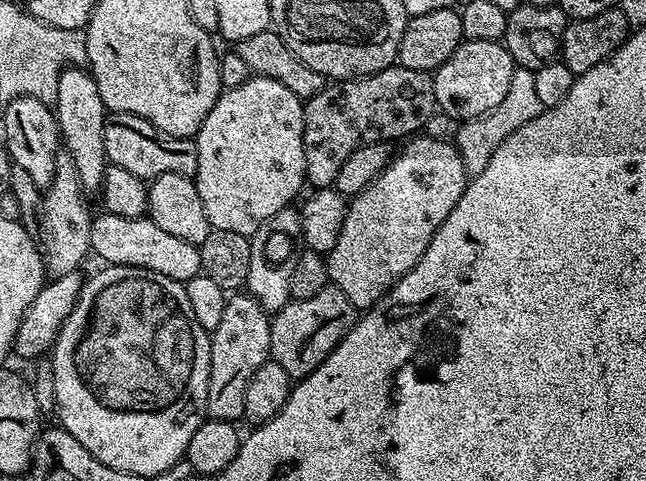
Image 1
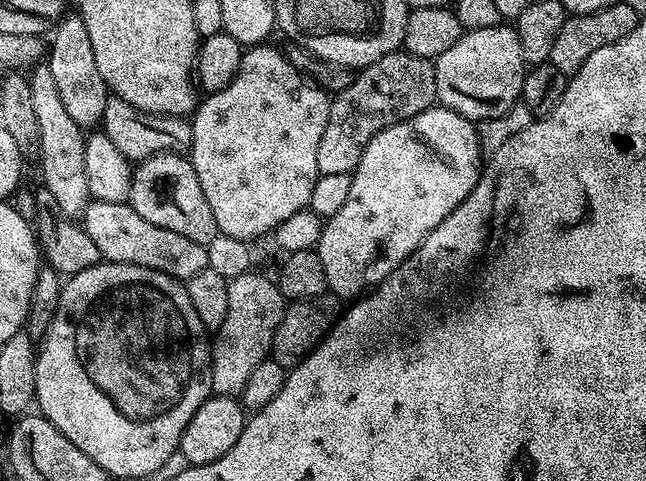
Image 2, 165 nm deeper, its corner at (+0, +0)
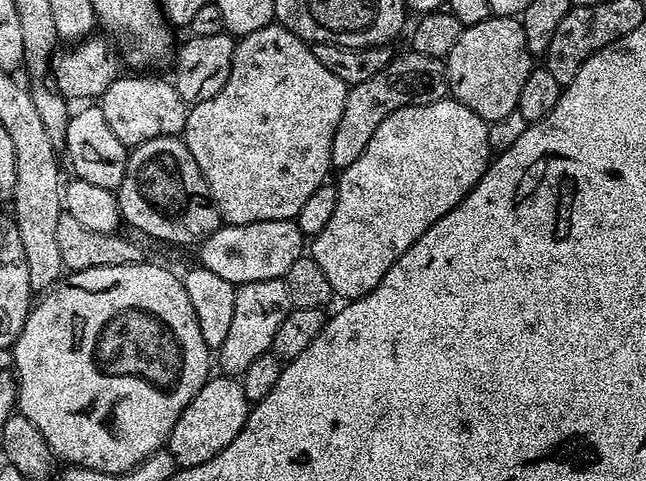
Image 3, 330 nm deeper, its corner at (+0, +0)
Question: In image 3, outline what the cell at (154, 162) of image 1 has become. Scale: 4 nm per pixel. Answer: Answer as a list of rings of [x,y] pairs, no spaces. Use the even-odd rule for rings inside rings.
[[[132,74],[136,76],[117,75],[114,82],[98,98],[98,106],[111,132],[118,142],[126,146],[145,144],[154,138],[163,136],[179,137],[186,126],[189,105],[178,94],[171,79],[159,80],[156,74]]]

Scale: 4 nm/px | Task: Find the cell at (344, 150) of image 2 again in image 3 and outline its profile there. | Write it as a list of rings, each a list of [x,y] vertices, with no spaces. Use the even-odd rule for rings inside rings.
[[[405,50],[401,56],[400,53],[393,55],[392,61],[378,70],[374,78],[349,87],[342,119],[338,121],[338,130],[334,130],[334,142],[330,142],[332,168],[343,170],[350,166],[350,162],[355,162],[362,150],[366,150],[370,138],[374,138],[374,130],[378,130],[394,110],[402,110],[411,104],[438,102],[448,95],[448,73],[443,59],[411,50]]]

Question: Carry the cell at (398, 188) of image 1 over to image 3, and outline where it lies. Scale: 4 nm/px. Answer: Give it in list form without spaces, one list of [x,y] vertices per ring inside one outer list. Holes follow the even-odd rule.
[[[445,98],[438,102],[411,104],[402,110],[394,110],[394,114],[387,116],[382,122],[382,126],[378,126],[378,130],[374,130],[374,138],[370,138],[366,150],[362,150],[361,156],[355,162],[350,162],[350,166],[339,173],[340,180],[338,179],[336,184],[338,203],[334,205],[334,214],[330,218],[330,222],[326,222],[325,228],[314,237],[310,244],[312,260],[318,262],[318,266],[322,266],[322,274],[326,274],[333,293],[339,299],[341,296],[341,301],[357,300],[370,294],[374,290],[374,286],[378,286],[378,282],[382,282],[386,270],[390,270],[390,266],[394,266],[394,262],[398,262],[398,258],[402,258],[402,254],[406,254],[406,250],[410,250],[410,246],[414,246],[414,242],[418,242],[418,238],[422,238],[422,234],[426,234],[426,230],[430,230],[430,226],[434,226],[434,222],[438,222],[438,218],[442,218],[450,210],[457,208],[462,202],[462,198],[466,198],[469,190],[482,178],[482,174],[490,163],[490,157],[493,155],[488,141],[488,126],[489,121],[474,114],[474,110],[462,106],[454,99]]]

